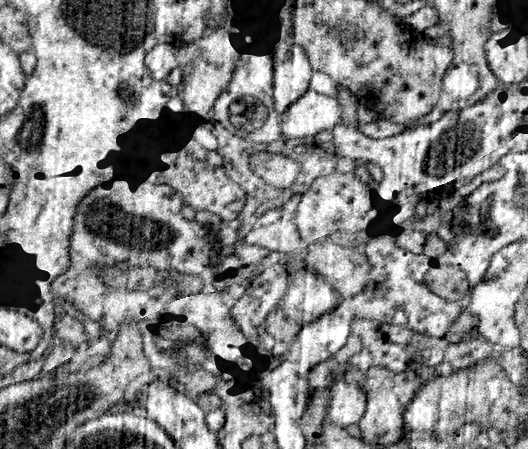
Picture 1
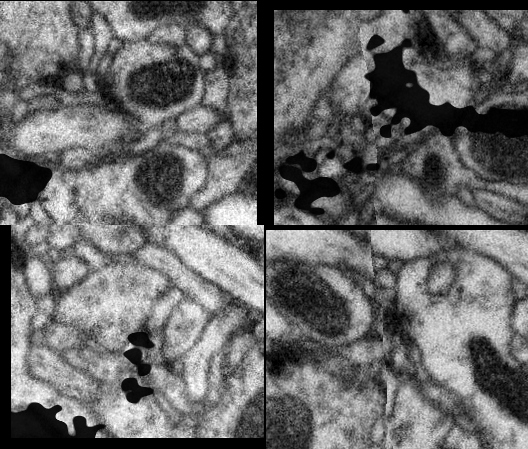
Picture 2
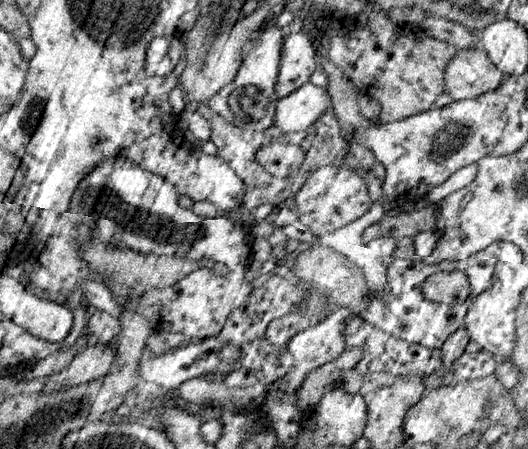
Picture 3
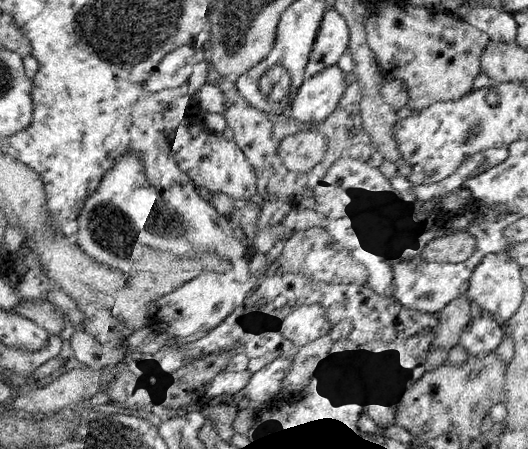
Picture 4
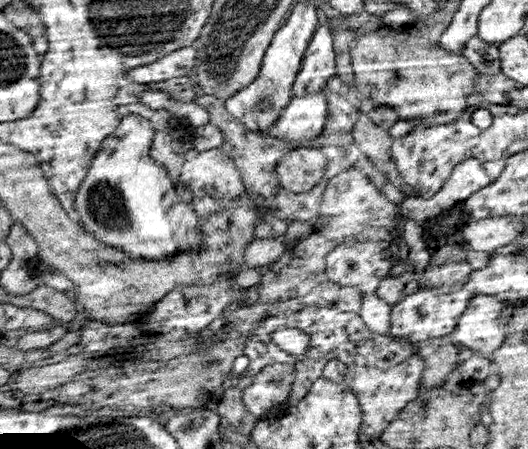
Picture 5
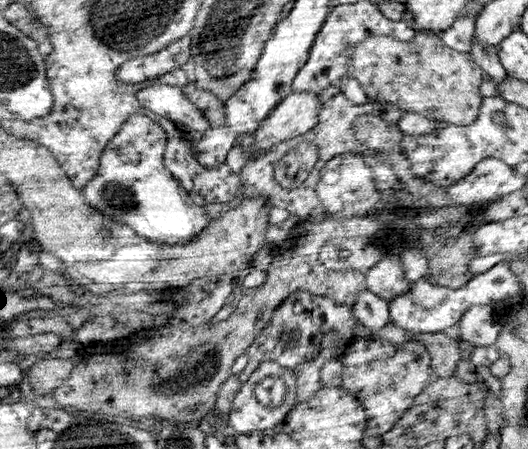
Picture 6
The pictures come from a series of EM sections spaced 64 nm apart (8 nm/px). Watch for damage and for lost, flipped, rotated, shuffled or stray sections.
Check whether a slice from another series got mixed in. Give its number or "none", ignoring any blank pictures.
2

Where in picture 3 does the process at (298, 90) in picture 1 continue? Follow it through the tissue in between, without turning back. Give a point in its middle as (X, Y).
(299, 59)

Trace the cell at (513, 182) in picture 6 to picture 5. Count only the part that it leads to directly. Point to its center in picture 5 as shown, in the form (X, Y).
(469, 178)

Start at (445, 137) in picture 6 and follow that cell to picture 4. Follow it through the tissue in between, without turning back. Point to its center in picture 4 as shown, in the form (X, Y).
(437, 142)

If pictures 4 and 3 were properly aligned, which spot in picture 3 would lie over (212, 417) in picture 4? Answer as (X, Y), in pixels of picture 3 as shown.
(229, 430)

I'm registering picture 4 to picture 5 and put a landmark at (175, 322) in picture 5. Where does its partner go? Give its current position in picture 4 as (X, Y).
(189, 318)

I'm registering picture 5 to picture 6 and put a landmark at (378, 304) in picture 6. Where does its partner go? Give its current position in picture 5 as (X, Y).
(384, 311)

